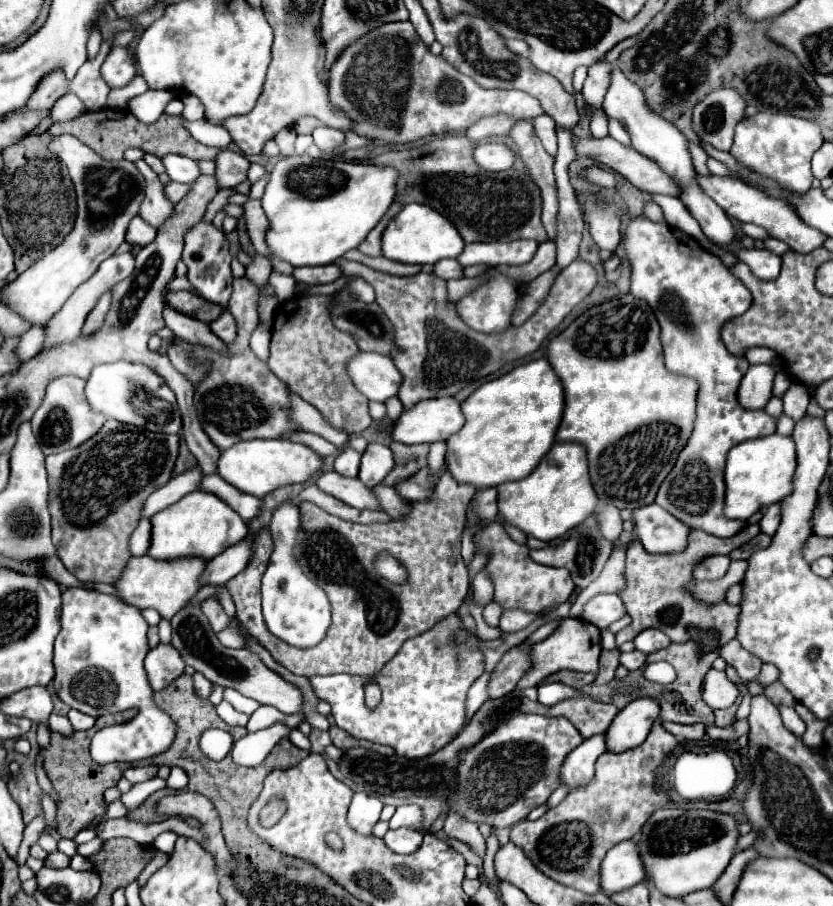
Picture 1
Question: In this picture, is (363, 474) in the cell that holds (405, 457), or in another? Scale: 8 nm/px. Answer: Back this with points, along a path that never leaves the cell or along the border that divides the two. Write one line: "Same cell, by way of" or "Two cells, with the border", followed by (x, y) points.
Two cells, with the border (383, 484), (383, 480), (386, 478), (386, 475), (388, 475), (388, 473), (393, 468), (395, 468), (395, 460), (393, 460), (393, 453), (389, 447)

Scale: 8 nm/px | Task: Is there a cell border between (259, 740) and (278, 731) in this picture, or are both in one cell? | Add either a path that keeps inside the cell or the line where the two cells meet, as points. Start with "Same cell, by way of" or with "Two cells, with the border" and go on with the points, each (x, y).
Same cell, by way of (268, 738)

